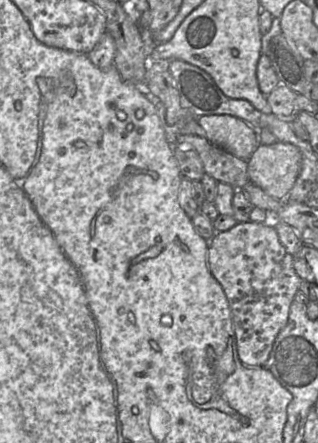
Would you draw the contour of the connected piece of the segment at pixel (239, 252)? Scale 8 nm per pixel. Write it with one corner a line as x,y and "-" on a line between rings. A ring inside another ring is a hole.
251,221
238,222
227,231
215,233
209,242
208,265
228,299
240,361
248,367
263,366
269,358
278,333
287,324
290,306
300,290
302,279
294,269
293,255
281,244
274,226

